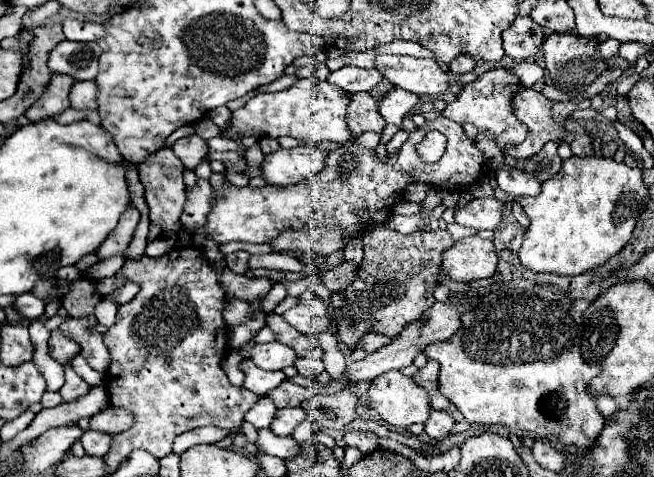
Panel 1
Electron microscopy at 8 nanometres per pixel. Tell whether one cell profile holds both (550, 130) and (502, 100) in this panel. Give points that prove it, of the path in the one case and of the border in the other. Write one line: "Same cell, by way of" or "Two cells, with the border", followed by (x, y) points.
Two cells, with the border (504, 153), (504, 150), (510, 146), (522, 144), (529, 134), (528, 126), (513, 111), (514, 98), (523, 88)

